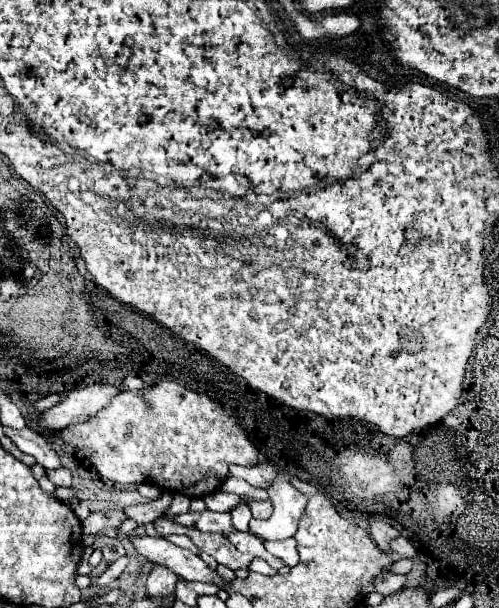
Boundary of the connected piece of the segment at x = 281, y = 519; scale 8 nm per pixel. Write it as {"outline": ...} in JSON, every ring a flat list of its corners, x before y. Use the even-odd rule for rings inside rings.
{"outline":[[277,475,267,487,269,499,273,503,273,515,265,521,253,519,249,523,249,531,261,539,289,539,295,535,303,509,307,505,307,497,297,491,285,475]]}

